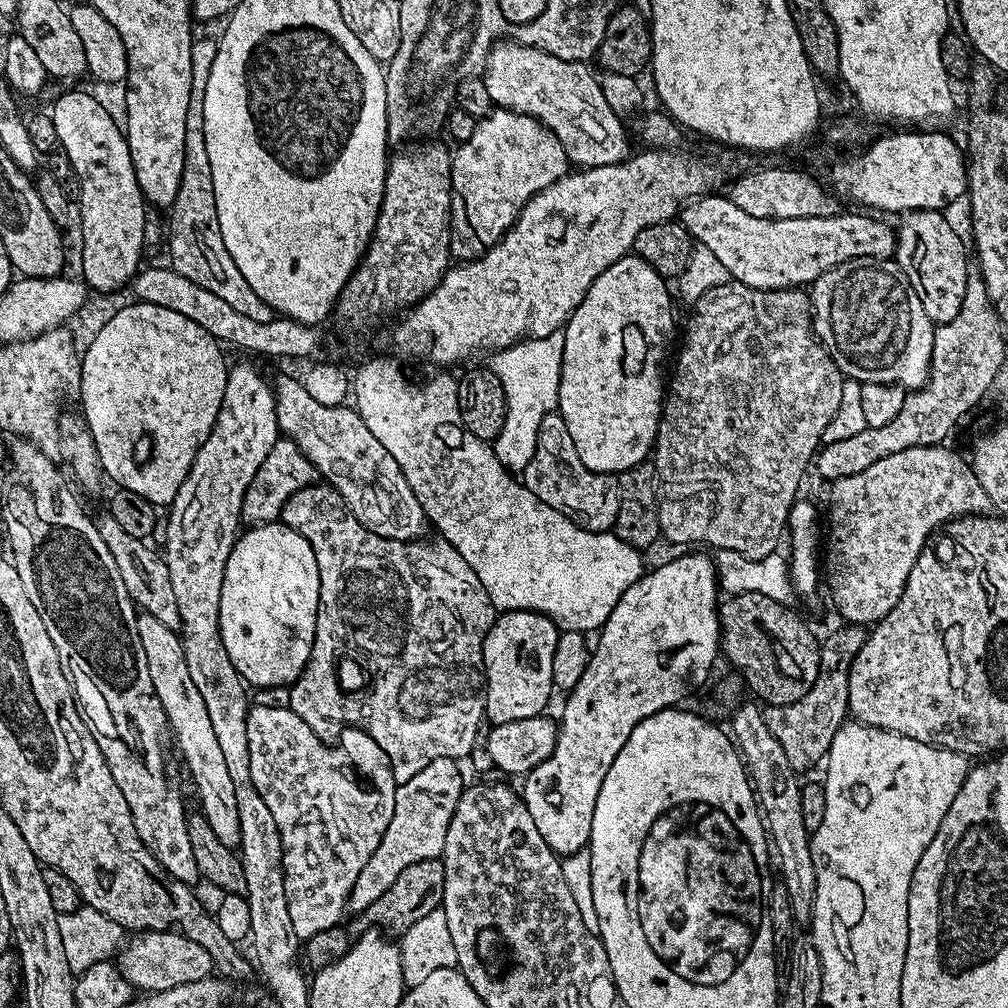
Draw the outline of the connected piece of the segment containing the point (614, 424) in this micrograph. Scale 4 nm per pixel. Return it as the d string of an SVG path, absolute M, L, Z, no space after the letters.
M634 254L623 256L614 266L602 270L598 278L586 290L586 298L572 312L568 323L564 325L564 349L562 350L562 374L560 375L560 403L558 411L560 417L566 422L566 430L570 430L570 438L574 438L574 450L578 450L578 458L586 462L586 466L595 472L610 472L619 474L635 464L649 459L656 443L656 431L660 425L660 412L664 408L664 393L666 391L666 368L664 372L664 359L668 356L668 343L672 340L672 327L676 320L672 317L672 296L668 293L665 277L660 276L642 258Z

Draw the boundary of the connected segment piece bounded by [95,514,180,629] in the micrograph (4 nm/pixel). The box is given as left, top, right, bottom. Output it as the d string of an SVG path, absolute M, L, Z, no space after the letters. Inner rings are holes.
M108 514L95 517L96 528L102 534L102 542L110 550L114 558L114 566L118 566L118 574L122 574L122 582L126 586L128 596L137 609L149 612L162 626L179 629L180 620L177 599L174 598L173 583L170 582L170 571L167 569L163 555L159 551L151 552L143 540L126 534L117 522Z

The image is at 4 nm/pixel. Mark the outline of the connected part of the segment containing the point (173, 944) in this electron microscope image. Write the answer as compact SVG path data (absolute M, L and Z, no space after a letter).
M175 930L167 932L141 931L121 947L114 963L133 989L141 993L161 992L174 986L186 986L186 982L207 980L213 975L214 965L209 952L190 938Z

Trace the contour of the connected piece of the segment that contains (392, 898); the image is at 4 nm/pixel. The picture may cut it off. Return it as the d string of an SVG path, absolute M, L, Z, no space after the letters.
M439 857L411 863L398 874L397 881L390 886L389 890L386 890L380 898L375 899L366 910L353 919L355 920L352 926L353 933L360 935L369 930L378 929L394 936L401 936L423 915L430 914L430 911L443 903L444 888L445 866Z

